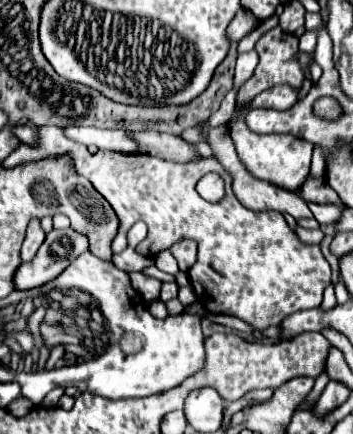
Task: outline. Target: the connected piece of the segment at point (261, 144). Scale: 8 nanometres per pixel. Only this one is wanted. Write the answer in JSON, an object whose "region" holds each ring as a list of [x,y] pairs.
{"region":[[[239,118],[235,122],[231,122],[231,136],[237,148],[237,154],[241,158],[241,162],[245,164],[245,168],[257,178],[257,180],[265,180],[273,186],[285,188],[289,192],[299,192],[303,182],[309,176],[309,166],[311,166],[311,152],[313,152],[313,144],[295,138],[291,134],[267,134],[267,136],[259,136],[251,130],[247,130],[245,120]]]}

